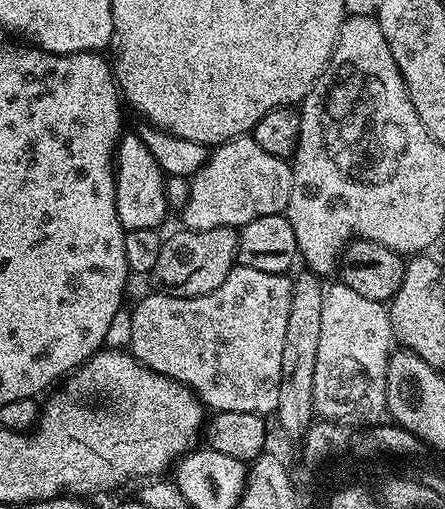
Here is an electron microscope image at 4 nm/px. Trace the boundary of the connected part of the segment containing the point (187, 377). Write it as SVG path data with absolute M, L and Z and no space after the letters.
M236 266L229 278L209 294L180 296L155 290L152 296L137 301L131 312L129 351L145 367L190 388L208 409L256 412L266 417L274 413L281 386L281 354L285 350L292 283L292 277L281 272L269 274L265 270Z

